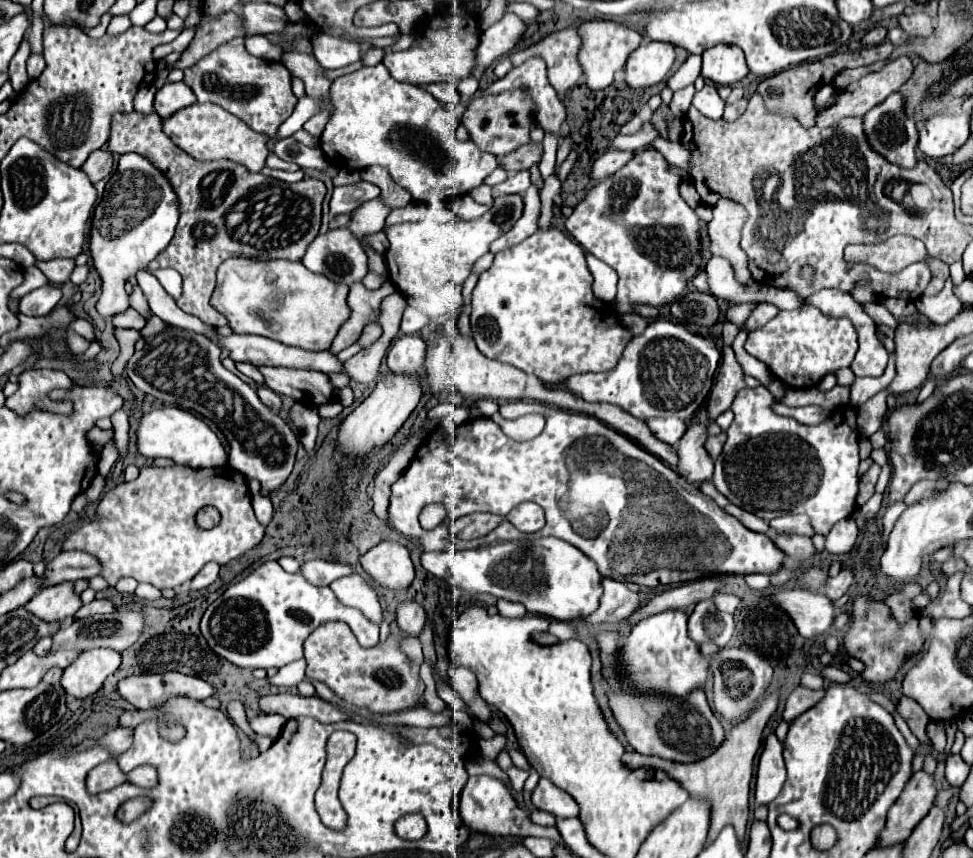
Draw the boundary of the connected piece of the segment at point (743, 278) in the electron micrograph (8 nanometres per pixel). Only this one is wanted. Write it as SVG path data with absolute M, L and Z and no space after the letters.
M723 198L713 208L713 220L709 224L709 238L711 238L711 254L727 258L735 270L737 282L745 286L751 274L747 270L745 252L739 248L743 222L745 222L743 206L731 202L729 198Z

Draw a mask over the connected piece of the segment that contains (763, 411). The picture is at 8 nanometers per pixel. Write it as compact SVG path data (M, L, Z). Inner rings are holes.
M765 386L739 390L731 410L735 414L733 424L727 430L727 442L721 456L715 460L713 484L729 498L731 504L771 522L771 518L783 514L807 514L817 534L827 534L831 526L853 514L859 482L859 444L857 426L853 420L853 410L835 412L827 422L819 426L799 424L795 418L779 416L773 412L773 394Z

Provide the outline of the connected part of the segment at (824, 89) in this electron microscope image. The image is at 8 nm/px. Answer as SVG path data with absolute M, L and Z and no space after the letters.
M825 85L819 88L819 90L816 92L813 102L814 106L817 111L820 111L820 107L822 104L824 104L827 99L835 92L835 88L833 85Z

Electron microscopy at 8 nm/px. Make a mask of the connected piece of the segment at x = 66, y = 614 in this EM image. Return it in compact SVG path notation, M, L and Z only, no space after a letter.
M73 582L47 586L39 590L25 608L31 614L37 614L37 618L43 618L47 622L65 622L73 618L73 614L83 606L73 586L75 586Z

